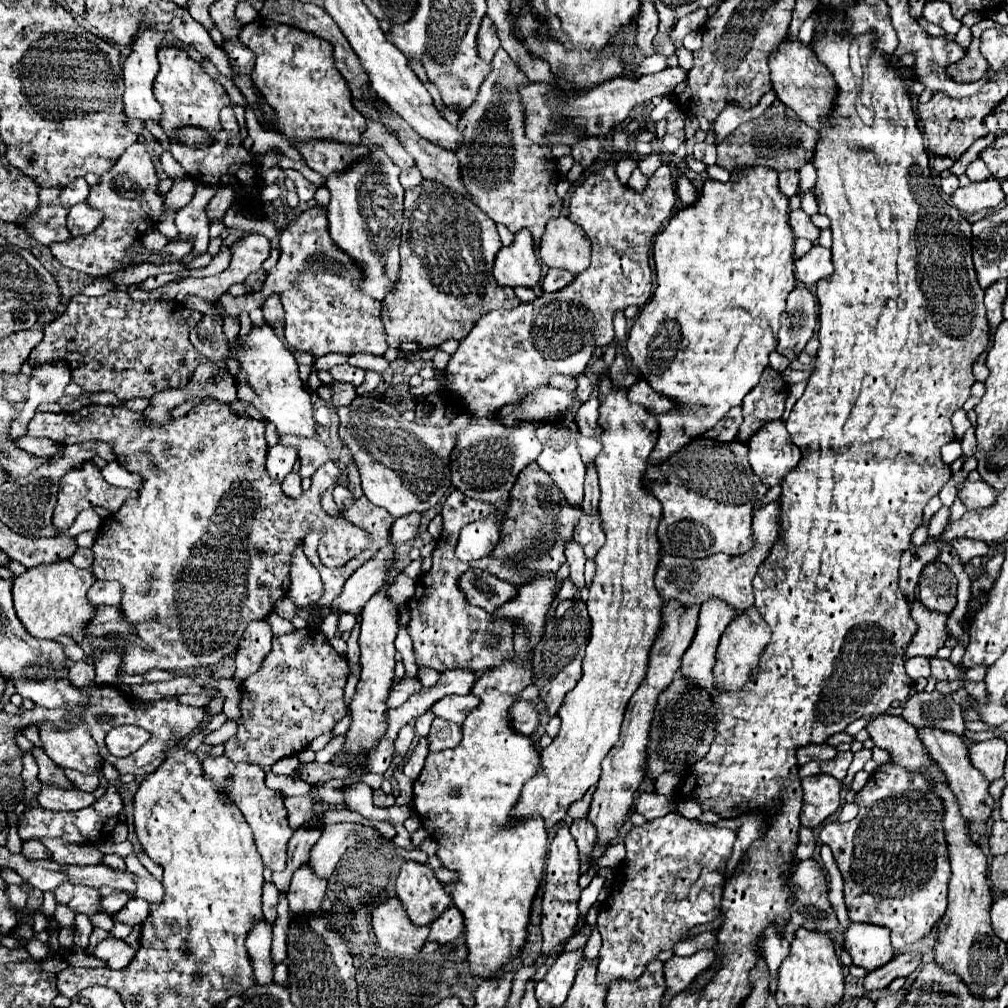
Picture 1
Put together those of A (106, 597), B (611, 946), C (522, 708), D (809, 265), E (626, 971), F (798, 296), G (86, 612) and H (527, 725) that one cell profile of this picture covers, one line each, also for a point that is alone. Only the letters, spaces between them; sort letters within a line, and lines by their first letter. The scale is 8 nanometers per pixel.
A
B E
C H
D
F
G

